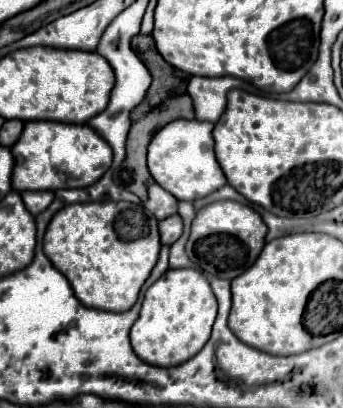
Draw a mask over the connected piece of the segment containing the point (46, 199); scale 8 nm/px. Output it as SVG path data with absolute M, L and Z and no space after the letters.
M21 192L21 196L33 216L41 214L53 202L53 192Z

